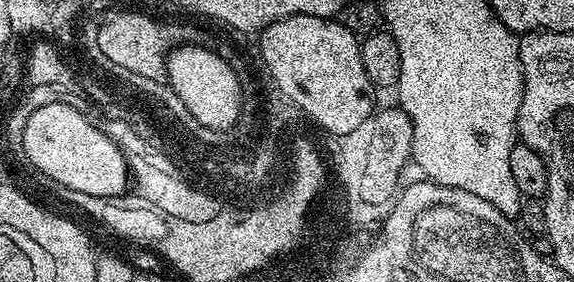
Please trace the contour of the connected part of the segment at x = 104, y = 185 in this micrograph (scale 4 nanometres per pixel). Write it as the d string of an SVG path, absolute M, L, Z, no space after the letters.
M50 102L48 106L32 112L24 128L20 149L46 176L72 191L84 191L98 198L120 196L127 192L128 157L119 148L117 140L97 130L86 115L64 102Z

